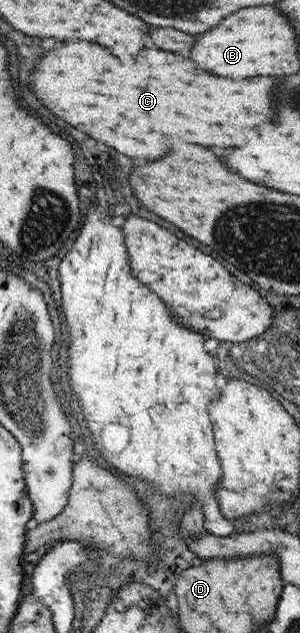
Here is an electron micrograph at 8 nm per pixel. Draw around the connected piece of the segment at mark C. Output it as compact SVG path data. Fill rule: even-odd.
M71 43L47 53L37 67L31 71L31 87L35 97L55 113L65 123L83 131L85 135L101 141L103 145L113 147L117 153L137 159L157 159L163 157L169 149L169 137L183 139L197 145L215 145L215 147L237 147L245 145L249 131L255 127L265 127L273 119L275 107L271 101L271 89L279 83L275 77L251 77L243 81L231 81L225 77L215 77L197 69L193 61L159 49L145 49L137 53L133 61L121 61L101 49L101 45L91 43ZM227 133L227 139L219 135Z

